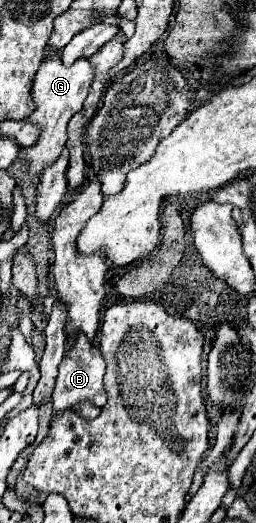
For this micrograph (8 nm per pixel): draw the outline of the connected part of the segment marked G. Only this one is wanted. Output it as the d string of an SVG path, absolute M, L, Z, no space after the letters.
M55 51L55 55L49 55L41 63L33 83L35 111L29 115L29 119L37 125L43 125L43 133L33 147L25 149L25 157L29 161L31 175L35 181L39 181L41 171L59 157L61 147L67 141L67 123L83 107L83 101L91 89L93 77L95 77L95 67L89 63L89 59L79 59L73 65L65 65L61 61L61 51Z

